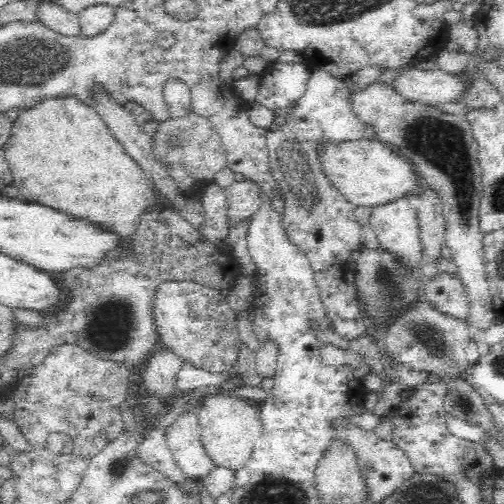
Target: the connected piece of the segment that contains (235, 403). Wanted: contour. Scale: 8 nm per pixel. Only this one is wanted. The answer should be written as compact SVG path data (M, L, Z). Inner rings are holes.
M213 394L201 400L196 413L203 447L215 466L240 470L250 458L255 443L263 433L263 422L258 410L246 400L242 400L242 397Z

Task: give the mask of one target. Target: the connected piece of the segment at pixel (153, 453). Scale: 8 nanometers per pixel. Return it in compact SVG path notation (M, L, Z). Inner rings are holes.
M153 423L148 436L138 445L137 451L146 464L158 469L158 472L167 476L172 482L182 484L188 478L170 452L165 430L166 428L156 429Z

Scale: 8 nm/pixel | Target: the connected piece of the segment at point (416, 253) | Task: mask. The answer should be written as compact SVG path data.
M407 196L399 197L396 201L376 204L371 207L369 224L372 226L372 233L381 244L382 248L389 249L390 252L397 253L405 264L411 268L420 268L424 264L422 253L420 252L420 237L418 237L418 219L415 209L416 201Z

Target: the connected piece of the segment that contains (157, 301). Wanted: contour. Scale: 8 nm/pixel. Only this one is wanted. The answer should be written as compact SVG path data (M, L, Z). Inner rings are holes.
M192 281L169 282L157 288L153 302L155 325L161 346L170 349L184 363L211 373L226 372L236 364L241 345L237 317L225 297Z

